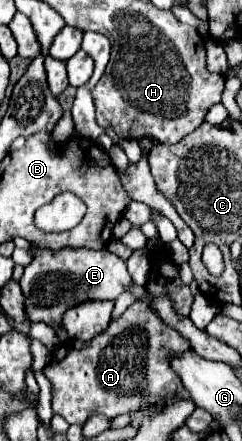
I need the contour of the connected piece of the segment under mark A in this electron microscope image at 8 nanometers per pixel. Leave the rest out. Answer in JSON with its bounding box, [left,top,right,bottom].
[44,301,190,425]

